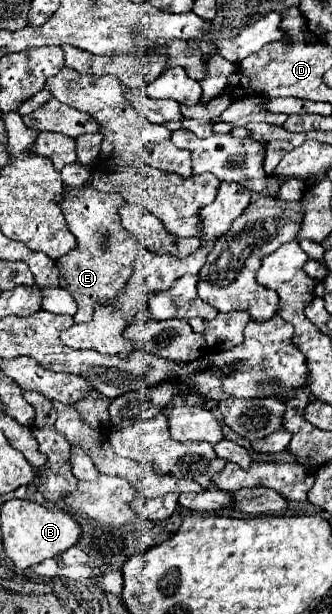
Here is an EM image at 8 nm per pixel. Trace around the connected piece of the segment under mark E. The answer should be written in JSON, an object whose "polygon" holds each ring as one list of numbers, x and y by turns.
{"polygon":[[65,187,63,191,63,203,61,211,65,215,65,221,69,225,69,231,77,237,77,249,69,251,57,261,57,267,61,271,59,287,69,291,73,299,77,301,77,313,73,315,75,323,85,323,93,317,95,303,113,305,119,291,127,285,127,279,133,273,133,263,143,247,139,247,139,241,131,231,123,229,119,219,119,205,123,203,123,197,117,193,101,193,93,187,81,187,71,189]]}

